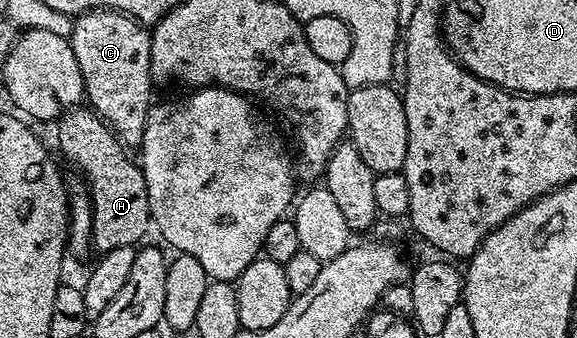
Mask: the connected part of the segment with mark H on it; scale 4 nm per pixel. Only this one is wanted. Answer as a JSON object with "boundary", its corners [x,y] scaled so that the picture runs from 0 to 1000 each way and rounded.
{"boundary":[[[130,317],[121,325],[120,334],[109,337],[101,349],[97,361],[97,379],[101,379],[101,429],[107,438],[107,453],[130,488],[132,497],[142,509],[140,533],[146,538],[154,577],[156,577],[156,609],[159,612],[159,695],[156,698],[161,734],[168,740],[172,751],[185,749],[187,743],[201,743],[201,731],[222,731],[224,725],[237,728],[239,710],[251,695],[253,686],[262,686],[263,657],[260,648],[260,604],[256,601],[256,541],[250,530],[246,515],[244,485],[237,473],[225,476],[220,432],[213,429],[205,405],[191,385],[182,358],[154,317]]]}

